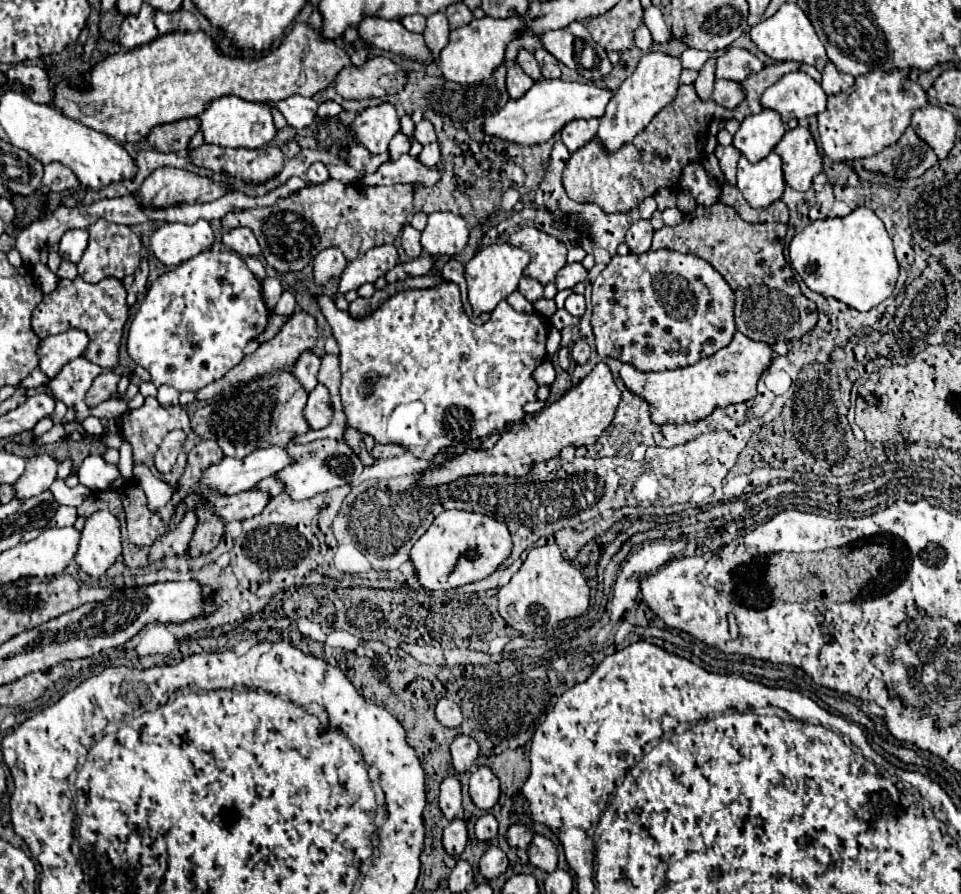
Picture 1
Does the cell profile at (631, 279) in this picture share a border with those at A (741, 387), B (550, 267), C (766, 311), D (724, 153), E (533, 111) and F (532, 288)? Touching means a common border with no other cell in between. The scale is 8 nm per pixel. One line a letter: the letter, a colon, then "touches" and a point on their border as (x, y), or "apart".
A: touches (680, 366)
B: apart
C: touches (714, 269)
D: apart
E: apart
F: apart

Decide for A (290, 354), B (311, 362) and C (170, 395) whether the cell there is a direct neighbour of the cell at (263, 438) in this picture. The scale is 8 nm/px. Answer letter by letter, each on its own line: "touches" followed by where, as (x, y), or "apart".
A: touches (262, 375)
B: touches (298, 381)
C: apart

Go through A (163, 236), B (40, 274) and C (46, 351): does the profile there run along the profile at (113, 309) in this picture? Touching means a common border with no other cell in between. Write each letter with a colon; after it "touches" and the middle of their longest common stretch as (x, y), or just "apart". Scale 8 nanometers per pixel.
A: apart
B: touches (53, 289)
C: touches (69, 329)

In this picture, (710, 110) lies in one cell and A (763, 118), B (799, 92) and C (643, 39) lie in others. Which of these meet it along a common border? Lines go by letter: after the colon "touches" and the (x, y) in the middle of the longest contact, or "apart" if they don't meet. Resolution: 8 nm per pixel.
A: touches (753, 113)
B: touches (772, 84)
C: apart

